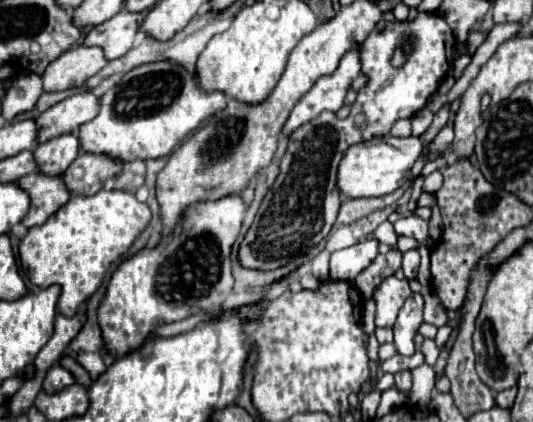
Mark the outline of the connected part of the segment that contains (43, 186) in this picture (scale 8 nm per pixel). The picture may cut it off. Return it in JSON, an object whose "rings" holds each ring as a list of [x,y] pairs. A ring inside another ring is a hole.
{"rings":[[[32,172],[20,178],[18,186],[30,196],[30,210],[22,220],[26,228],[44,224],[70,198],[70,192],[66,190],[60,176],[44,176],[40,172]]]}

